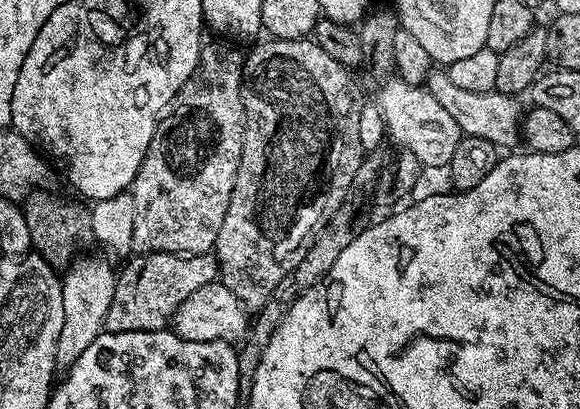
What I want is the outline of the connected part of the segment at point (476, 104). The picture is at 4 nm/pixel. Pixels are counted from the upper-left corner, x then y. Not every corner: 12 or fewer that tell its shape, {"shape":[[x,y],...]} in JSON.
{"shape":[[432,69],[426,90],[458,121],[461,136],[498,149],[522,139],[521,100],[458,89]]}

